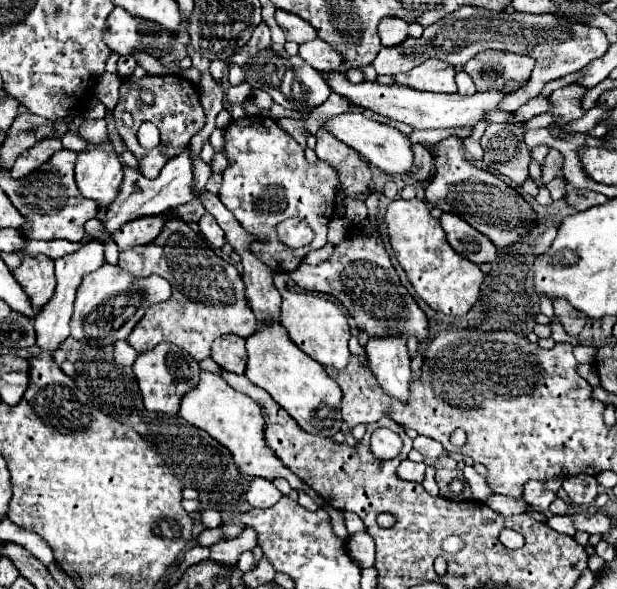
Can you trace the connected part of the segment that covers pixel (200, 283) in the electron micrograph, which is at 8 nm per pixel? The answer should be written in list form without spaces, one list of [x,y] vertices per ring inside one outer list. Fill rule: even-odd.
[[[170,219],[170,221],[166,221],[162,233],[150,245],[120,251],[118,267],[132,273],[134,277],[148,277],[152,273],[160,275],[166,281],[170,281],[170,285],[172,285],[172,297],[166,303],[158,303],[158,305],[152,305],[150,309],[146,309],[146,315],[138,321],[138,325],[126,339],[138,353],[154,349],[160,341],[168,341],[168,343],[178,345],[186,353],[190,353],[196,361],[202,361],[210,355],[210,345],[216,337],[232,333],[232,335],[246,339],[246,337],[254,335],[254,331],[258,331],[258,323],[246,301],[244,283],[242,283],[238,269],[232,263],[224,261],[220,255],[216,255],[208,245],[204,245],[204,241],[184,221]]]

